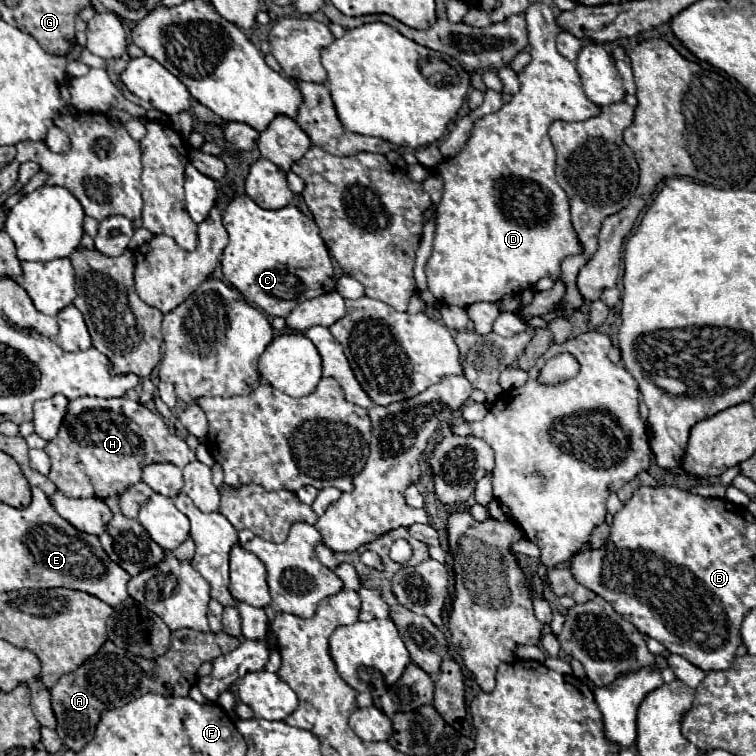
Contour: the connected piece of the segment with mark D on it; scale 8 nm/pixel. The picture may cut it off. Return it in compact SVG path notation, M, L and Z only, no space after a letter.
M535 2L527 8L525 20L531 62L519 72L521 90L509 104L503 104L499 112L475 120L463 150L435 168L435 174L439 174L443 182L443 196L435 218L433 254L427 260L425 272L429 292L441 304L467 308L475 302L499 302L507 294L521 294L541 278L551 278L555 282L561 278L561 260L583 252L583 244L571 224L569 198L555 176L555 150L547 128L555 120L587 120L601 110L583 94L575 64L563 58L555 48L555 38L561 28L555 24L553 10L543 2Z

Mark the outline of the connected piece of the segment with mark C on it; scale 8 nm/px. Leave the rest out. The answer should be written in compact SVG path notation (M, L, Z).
M243 194L225 208L223 226L229 232L229 244L221 258L223 274L247 302L253 302L267 314L285 318L301 300L311 300L337 288L333 262L319 228L297 206L265 210Z

